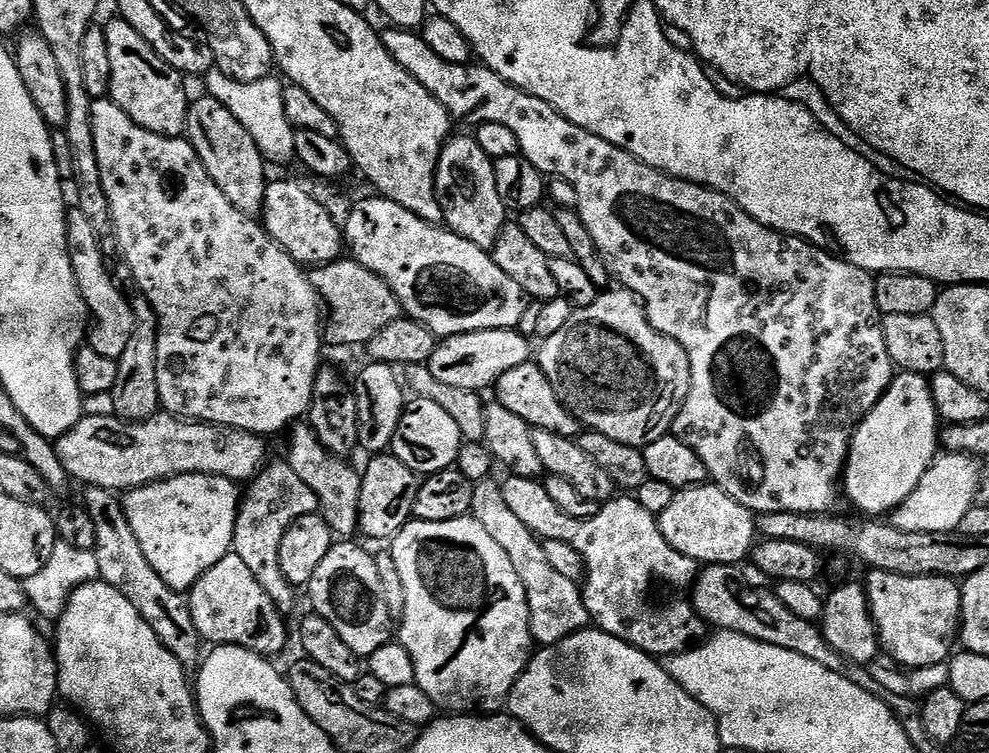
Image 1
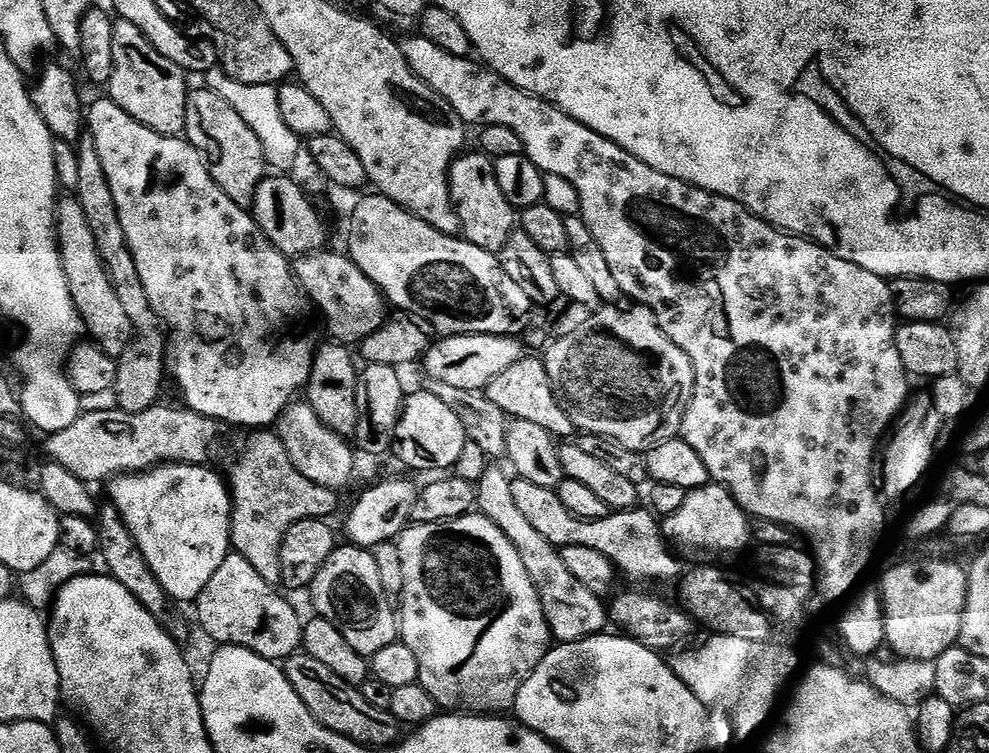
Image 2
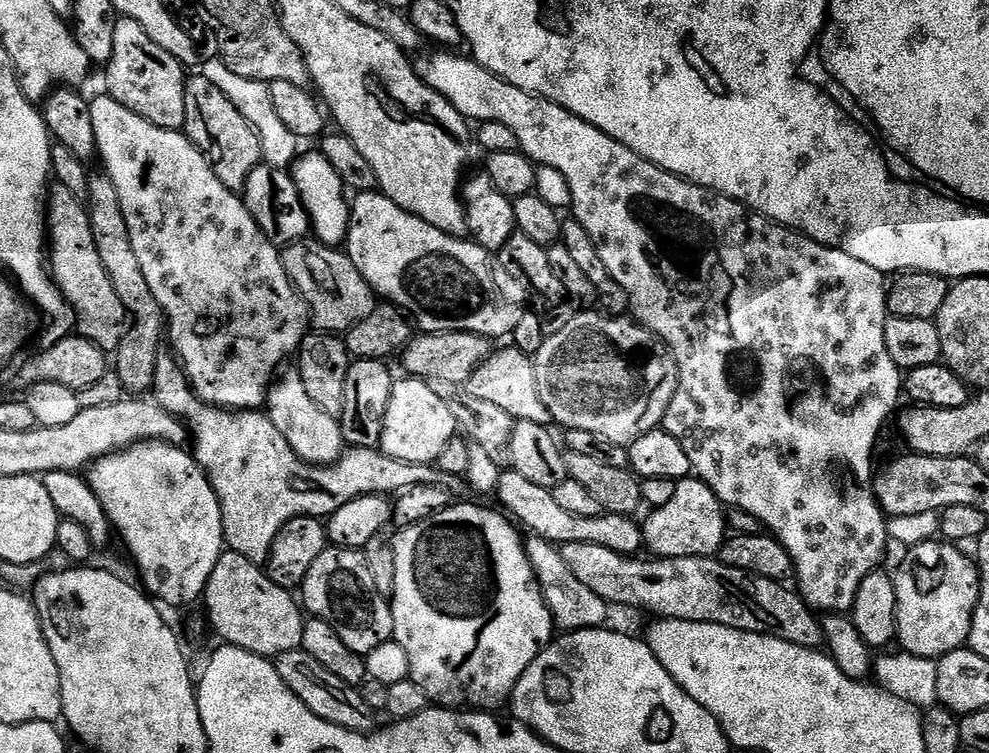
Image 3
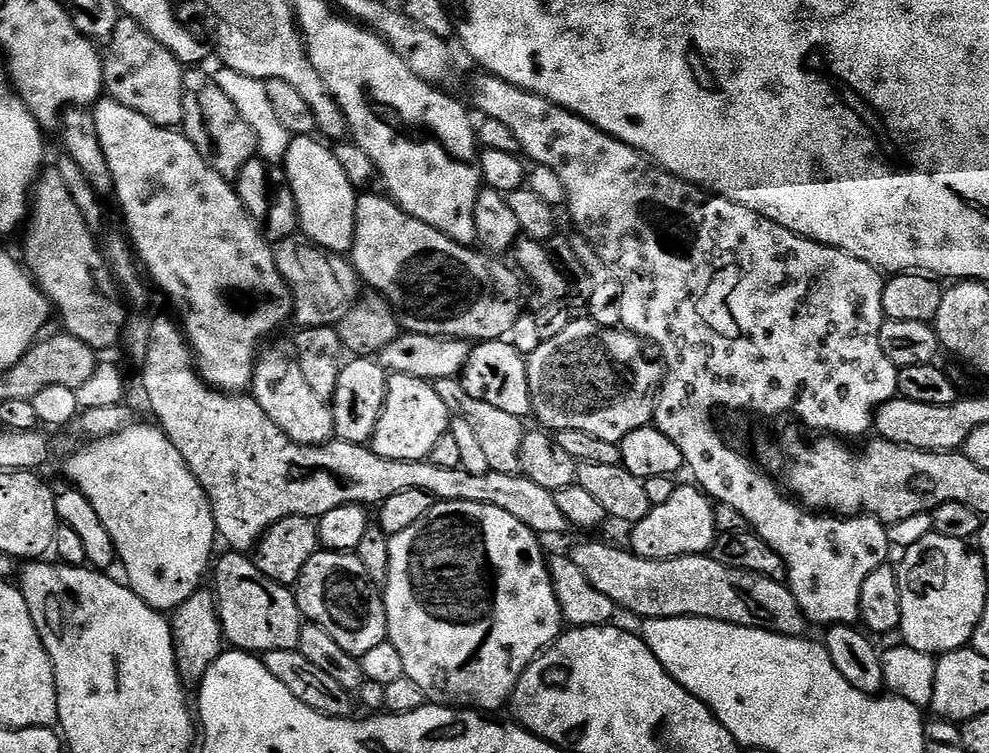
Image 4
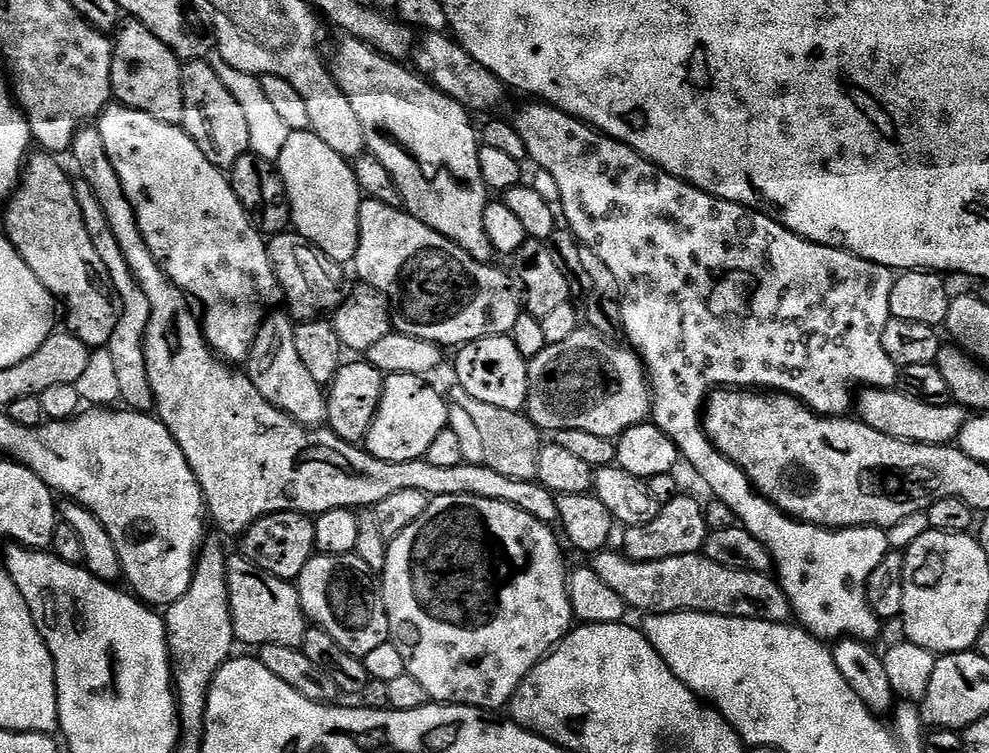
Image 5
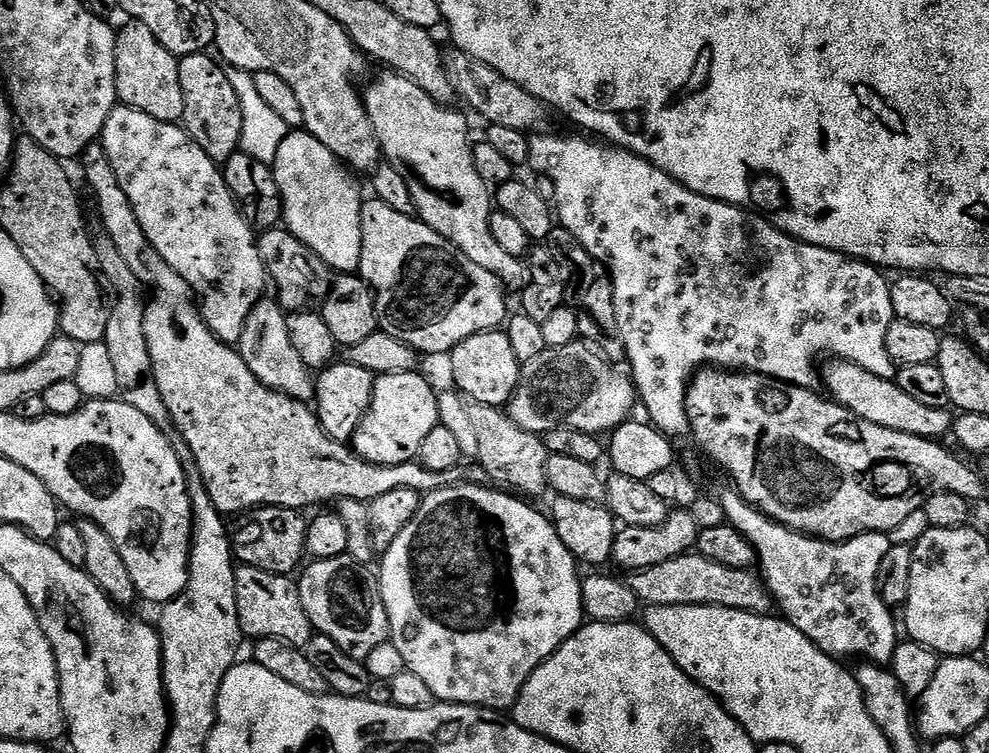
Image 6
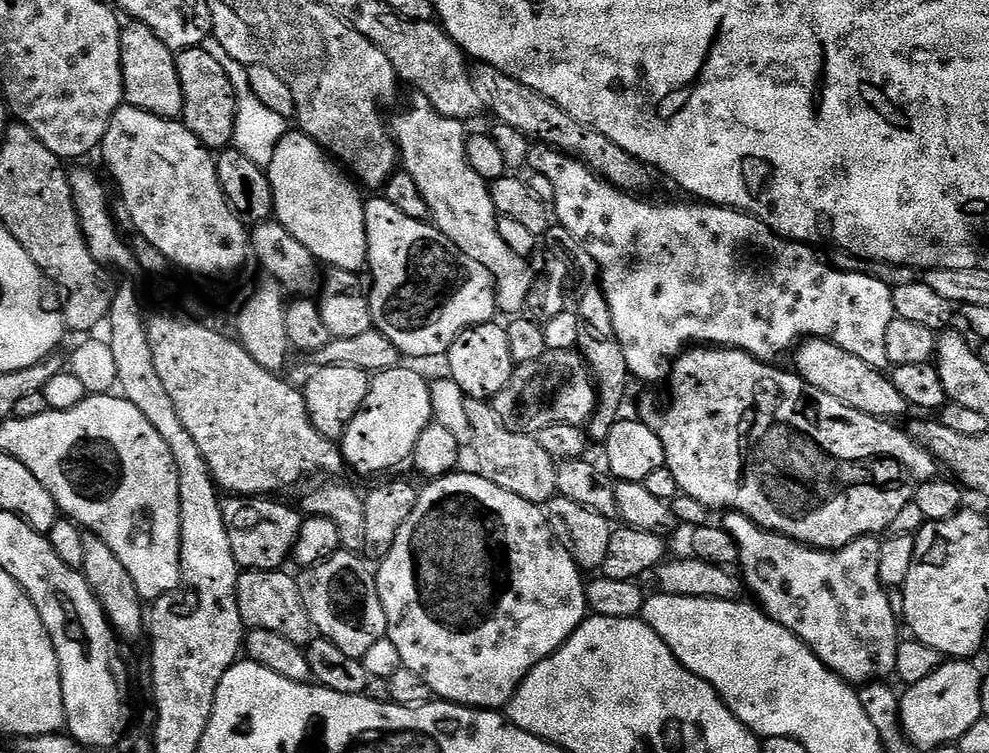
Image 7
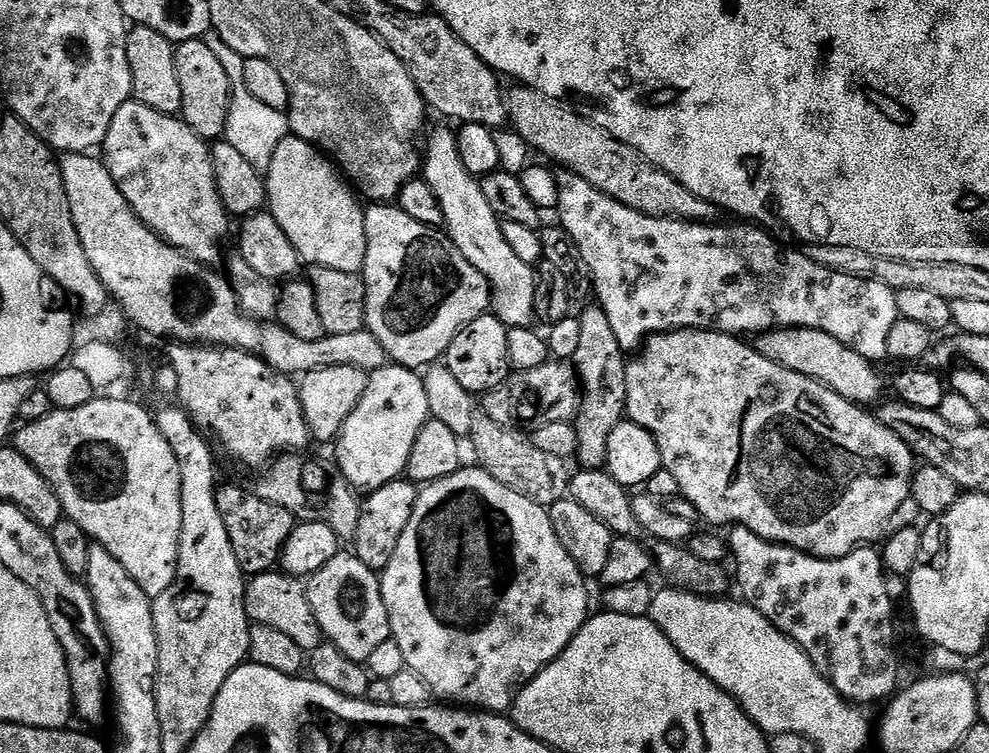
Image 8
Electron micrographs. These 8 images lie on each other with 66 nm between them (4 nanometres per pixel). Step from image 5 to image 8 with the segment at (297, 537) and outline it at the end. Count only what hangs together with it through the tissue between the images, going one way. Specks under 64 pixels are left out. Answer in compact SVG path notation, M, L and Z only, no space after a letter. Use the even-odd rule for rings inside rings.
M221 483L216 489L218 511L222 514L222 526L226 526L226 534L230 534L230 546L234 546L234 558L238 558L238 566L245 577L260 576L263 572L273 571L280 563L280 551L286 546L286 538L297 526L298 521L290 514L290 510L282 510L270 502L256 496L255 491L239 488L236 484Z

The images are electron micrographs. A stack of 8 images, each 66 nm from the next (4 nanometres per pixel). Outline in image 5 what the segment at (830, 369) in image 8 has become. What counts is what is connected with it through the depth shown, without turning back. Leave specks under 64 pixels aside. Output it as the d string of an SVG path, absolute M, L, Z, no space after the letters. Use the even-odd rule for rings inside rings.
M864 388L861 396L857 395L854 400L854 412L860 421L870 430L878 430L878 434L886 434L890 438L898 438L915 444L946 444L951 445L959 441L962 426L969 418L969 411L955 402L946 406L930 406L918 402L915 398L906 398L906 394L896 388Z

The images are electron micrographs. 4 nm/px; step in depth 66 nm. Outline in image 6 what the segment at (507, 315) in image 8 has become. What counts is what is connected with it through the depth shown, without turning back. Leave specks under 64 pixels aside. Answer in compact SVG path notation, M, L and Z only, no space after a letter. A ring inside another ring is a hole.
M391 70L381 71L381 76L373 82L367 89L363 89L364 108L368 112L370 122L374 126L374 134L380 143L380 151L383 159L387 163L394 166L394 170L398 170L398 174L402 174L402 178L406 178L406 186L410 186L410 194L414 194L414 206L416 207L416 216L424 221L426 226L430 226L438 234L442 234L442 238L446 238L451 244L455 244L458 250L462 250L462 254L466 254L466 258L470 258L470 262L475 262L477 266L482 266L482 270L490 270L490 274L494 274L509 289L519 289L526 280L526 264L523 259L514 254L506 254L506 250L502 250L502 246L498 246L498 241L494 238L494 234L490 234L490 218L494 211L494 196L490 191L490 186L486 182L482 182L482 178L478 178L478 170L474 170L474 158L472 157L473 141L468 141L468 120L460 112L455 112L455 107L439 104L434 98L430 98L430 94L426 94L426 90L421 88L408 79L407 76L393 72Z

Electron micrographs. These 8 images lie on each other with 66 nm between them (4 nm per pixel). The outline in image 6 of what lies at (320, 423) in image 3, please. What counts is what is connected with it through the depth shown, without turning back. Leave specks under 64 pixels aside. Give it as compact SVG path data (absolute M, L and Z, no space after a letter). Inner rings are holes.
M275 299L259 300L250 310L250 318L246 318L246 326L242 326L242 338L238 351L242 362L250 366L254 376L267 388L286 394L292 400L311 401L316 395L316 381L313 373L302 362L298 350L290 342L288 329L289 313L280 307Z

